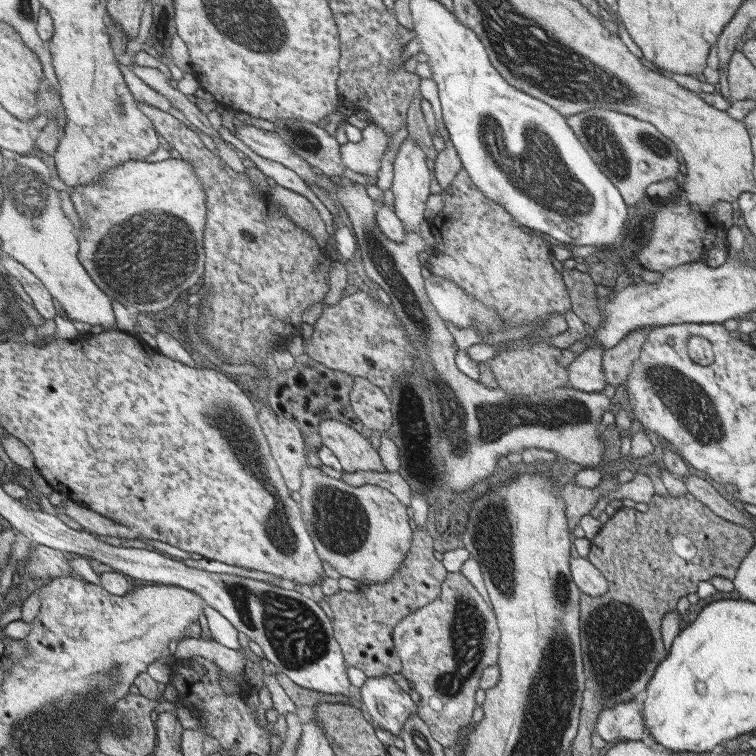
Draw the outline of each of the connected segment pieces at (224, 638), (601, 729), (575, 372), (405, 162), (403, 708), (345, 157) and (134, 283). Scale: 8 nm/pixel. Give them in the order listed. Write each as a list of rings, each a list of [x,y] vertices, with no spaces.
[[[207,605],[207,607],[205,607],[205,616],[213,641],[223,644],[226,648],[237,649],[243,652],[248,660],[257,661],[256,655],[250,649],[243,649],[240,647],[241,644],[239,644],[238,631],[221,612]]]
[[[629,700],[614,704],[611,708],[600,710],[594,724],[594,730],[601,740],[639,741],[645,732],[641,704]]]
[[[589,346],[575,356],[575,359],[567,365],[569,373],[569,386],[572,389],[595,393],[601,392],[605,384],[605,372],[601,368],[601,353],[605,346]]]
[[[408,136],[399,144],[397,154],[393,158],[393,179],[389,188],[394,195],[391,207],[395,216],[403,224],[404,232],[413,231],[413,233],[419,234],[419,223],[424,220],[423,209],[427,196],[430,194],[429,185],[432,183],[432,174],[425,165],[425,159],[421,148]]]
[[[390,675],[367,677],[360,687],[359,698],[371,716],[371,724],[389,734],[399,734],[407,717],[416,712],[417,705]]]
[[[370,122],[361,130],[359,142],[345,142],[338,146],[339,156],[345,168],[357,174],[377,176],[380,159],[384,154],[389,136],[375,123]]]
[[[172,157],[158,162],[129,160],[105,171],[99,181],[69,190],[75,210],[79,212],[81,220],[85,220],[85,228],[79,230],[81,264],[87,264],[87,272],[94,277],[94,282],[109,293],[112,299],[136,311],[163,309],[173,306],[183,290],[193,288],[204,278],[209,206],[206,185],[191,162]]]

